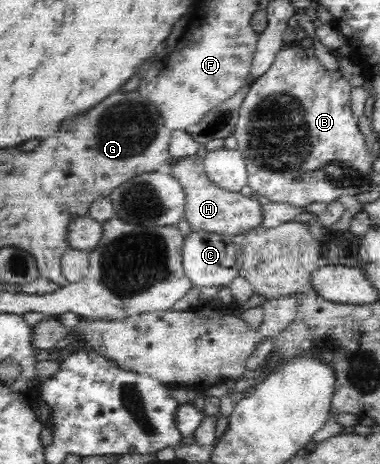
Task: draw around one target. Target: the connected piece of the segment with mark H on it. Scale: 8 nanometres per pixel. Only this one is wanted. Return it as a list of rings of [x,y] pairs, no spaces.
[[[195,154],[188,159],[180,159],[180,161],[172,163],[167,170],[178,179],[182,188],[184,188],[186,194],[184,214],[191,229],[219,233],[219,235],[231,238],[246,233],[253,227],[262,226],[262,203],[265,201],[257,196],[221,191],[221,189],[209,183],[203,167],[202,161]]]

